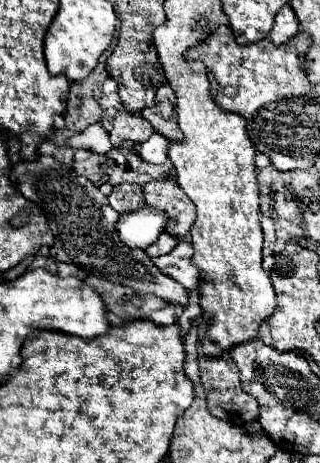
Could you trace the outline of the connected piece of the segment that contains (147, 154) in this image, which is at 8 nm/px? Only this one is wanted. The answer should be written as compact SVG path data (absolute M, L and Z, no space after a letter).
M153 134L147 142L143 142L143 146L137 146L137 154L143 162L159 166L159 164L165 164L169 146L171 142L167 142L167 138L163 138L161 134Z

